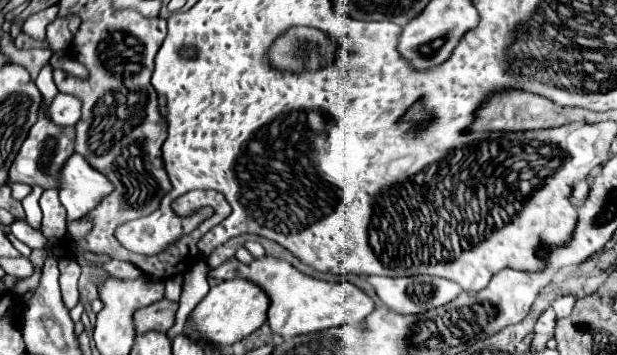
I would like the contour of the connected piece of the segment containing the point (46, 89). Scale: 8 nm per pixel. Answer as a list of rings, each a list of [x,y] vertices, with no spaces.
[[[45,64],[43,68],[41,68],[41,72],[39,72],[39,78],[37,78],[37,88],[39,88],[39,92],[43,94],[43,98],[45,98],[45,104],[49,106],[49,102],[51,102],[51,98],[53,98],[53,94],[57,92],[57,86],[55,86],[55,82],[53,82],[53,66],[51,64]]]

